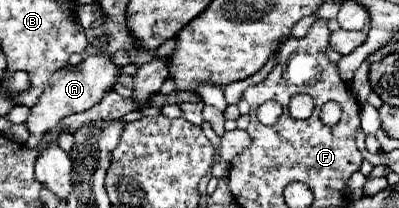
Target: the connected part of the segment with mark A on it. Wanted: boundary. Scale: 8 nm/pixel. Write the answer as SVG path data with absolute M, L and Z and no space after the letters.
M89 56L75 68L65 66L63 70L57 70L57 74L53 74L53 78L49 78L39 102L31 108L31 114L27 116L25 124L33 136L27 140L25 147L37 146L39 140L43 138L43 134L47 130L51 130L53 122L57 124L61 118L69 116L69 114L85 112L85 110L93 108L97 102L101 102L101 98L109 92L109 88L113 88L115 80L117 80L117 72L119 72L119 68L111 62L109 56Z

